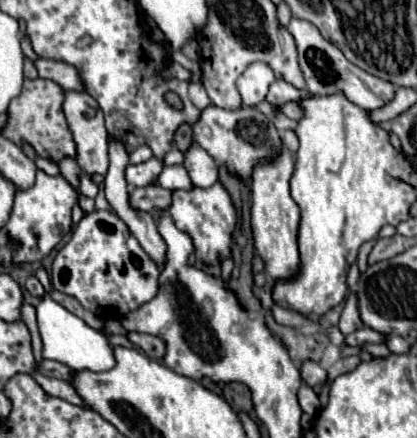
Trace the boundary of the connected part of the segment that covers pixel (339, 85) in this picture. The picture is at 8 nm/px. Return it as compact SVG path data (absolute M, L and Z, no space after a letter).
M291 19L287 29L295 39L297 53L299 53L299 67L305 75L307 89L313 95L343 93L351 103L355 103L357 107L361 107L365 111L375 111L375 109L387 105L389 101L393 101L395 87L391 83L385 83L383 79L377 79L375 75L369 75L361 67L349 63L345 59L345 55L333 43L329 43L327 39L321 37L321 33L317 31L317 27L313 23L301 21L301 19Z

